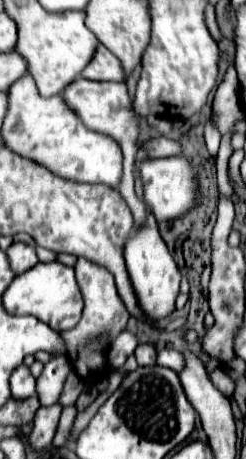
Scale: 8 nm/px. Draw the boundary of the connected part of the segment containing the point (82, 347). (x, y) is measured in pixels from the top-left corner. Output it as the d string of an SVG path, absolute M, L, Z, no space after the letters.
M77 257L77 263L73 269L75 269L75 277L77 277L77 283L79 283L83 299L85 299L85 309L83 309L81 321L71 331L61 333L61 337L67 343L71 363L77 367L83 355L91 355L95 351L101 351L101 353L107 351L109 343L125 329L129 313L117 293L113 275L103 265L97 265L95 261L87 259L87 257Z

